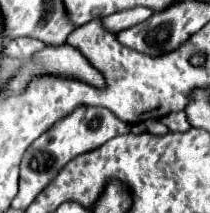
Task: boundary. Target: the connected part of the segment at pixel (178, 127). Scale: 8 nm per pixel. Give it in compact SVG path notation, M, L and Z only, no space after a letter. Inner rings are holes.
M176 111L176 113L170 113L166 117L160 119L170 131L176 131L176 133L182 133L182 131L188 131L192 125L188 123L186 119L186 113L184 111Z

